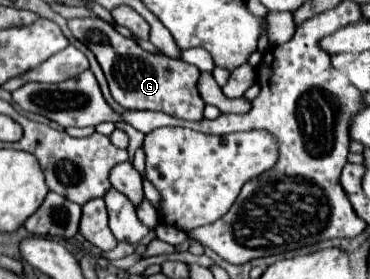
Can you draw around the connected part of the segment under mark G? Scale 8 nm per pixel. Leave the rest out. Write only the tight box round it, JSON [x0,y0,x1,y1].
[68,17,204,121]

